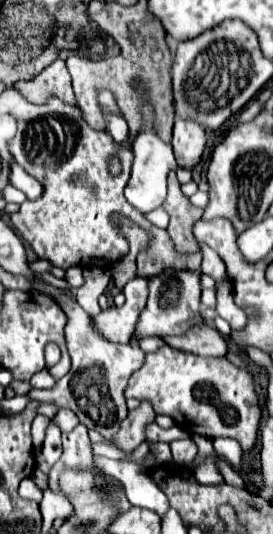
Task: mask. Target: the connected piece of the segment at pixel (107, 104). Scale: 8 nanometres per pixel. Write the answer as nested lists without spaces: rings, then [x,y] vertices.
[[[99,90],[97,100],[99,100],[99,106],[105,108],[109,114],[121,116],[121,110],[119,110],[119,106],[117,106],[117,102],[115,102],[115,98],[113,98],[113,94],[109,90]]]

